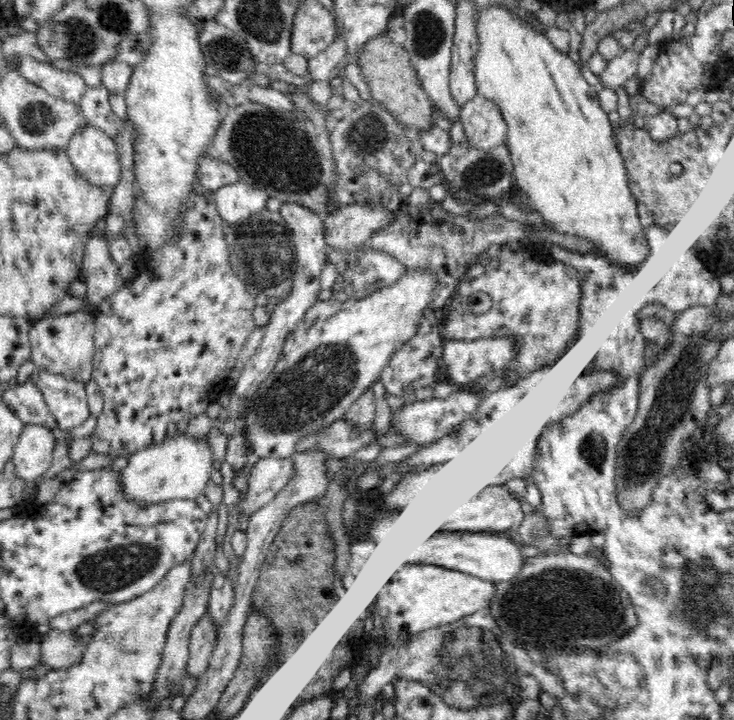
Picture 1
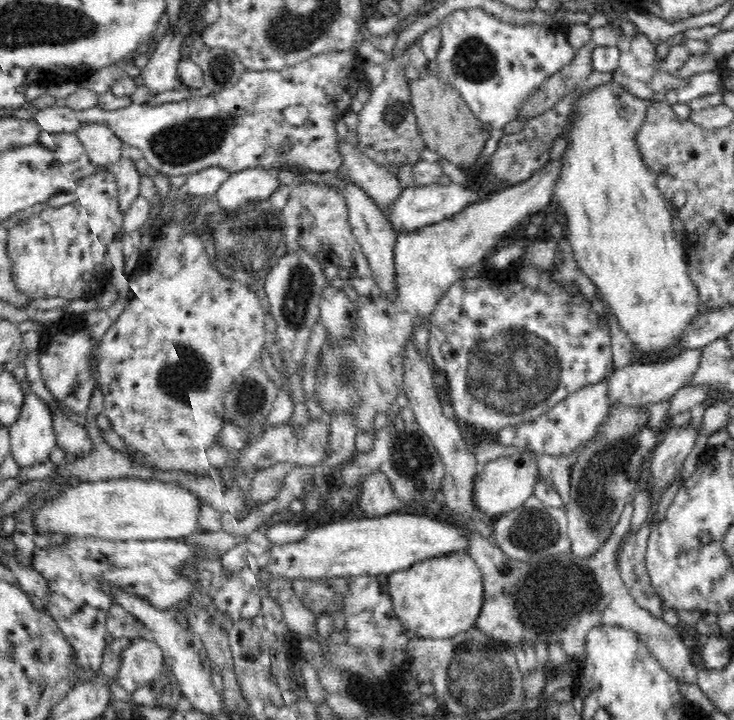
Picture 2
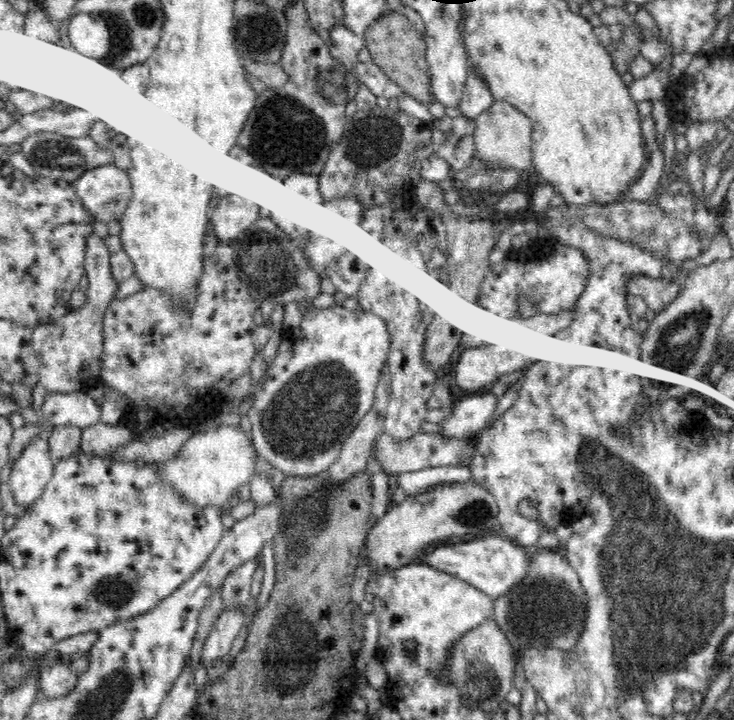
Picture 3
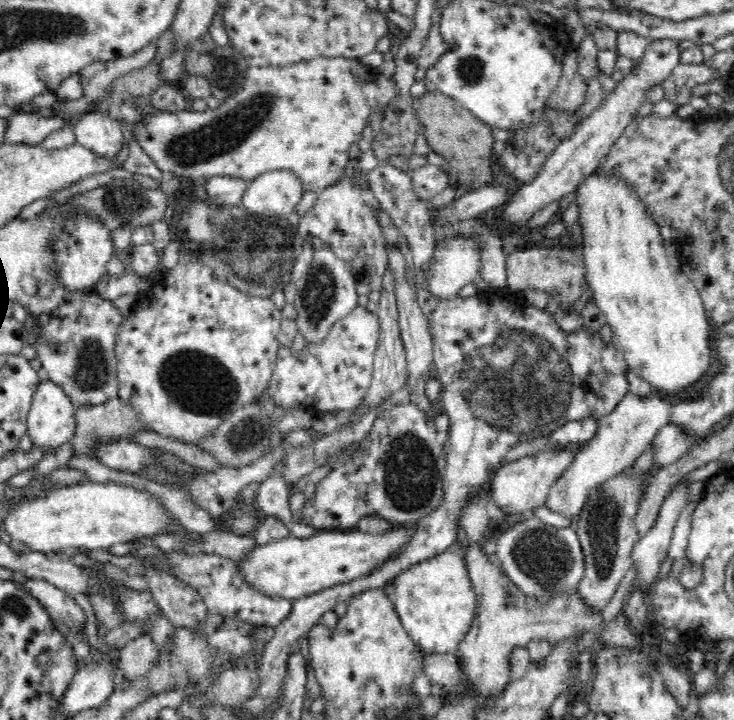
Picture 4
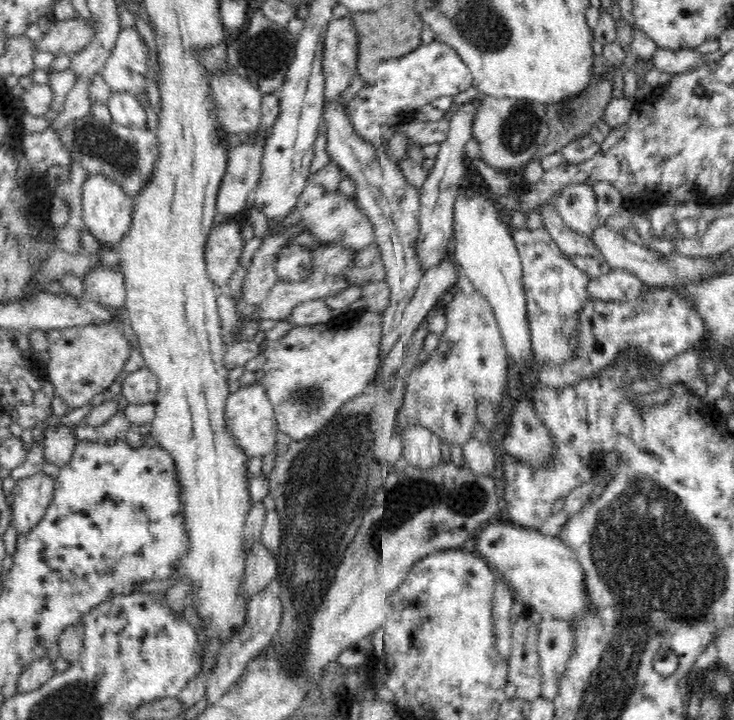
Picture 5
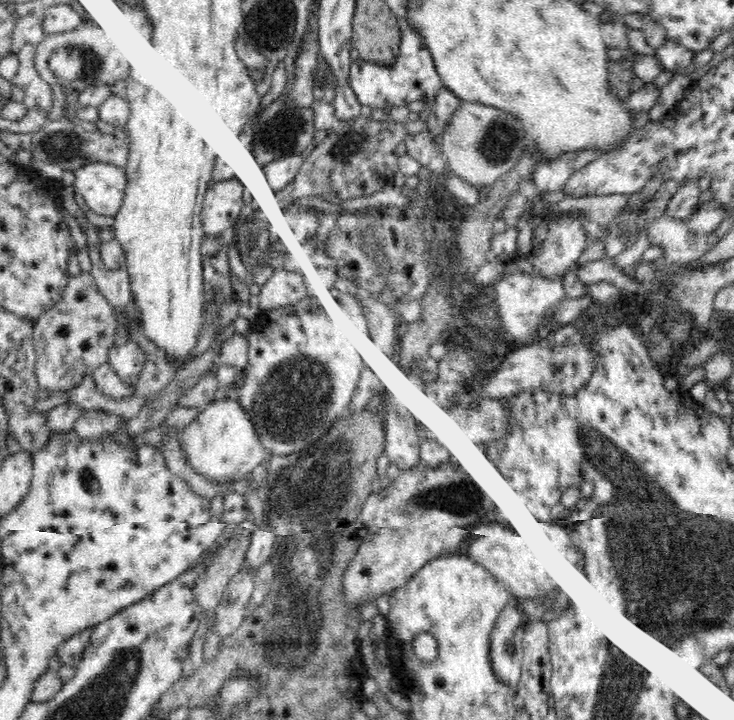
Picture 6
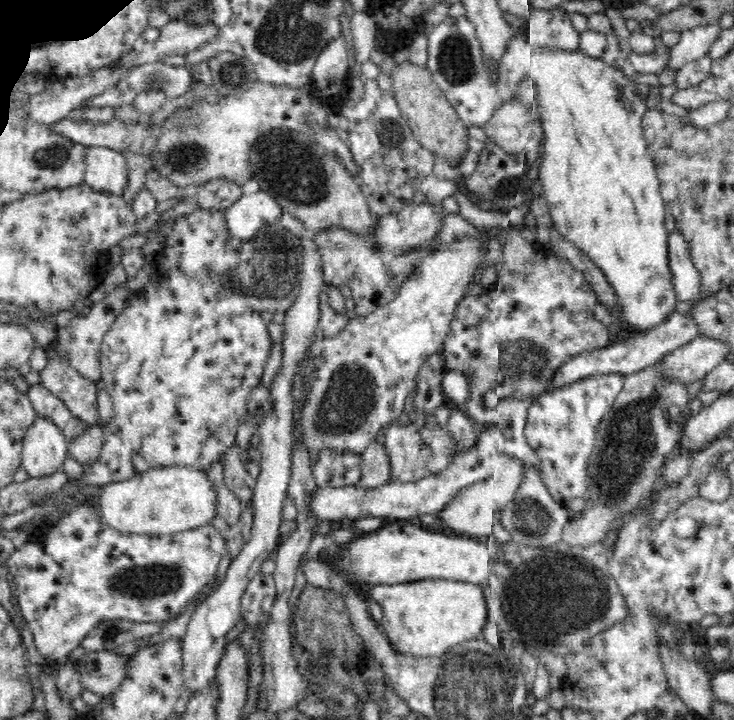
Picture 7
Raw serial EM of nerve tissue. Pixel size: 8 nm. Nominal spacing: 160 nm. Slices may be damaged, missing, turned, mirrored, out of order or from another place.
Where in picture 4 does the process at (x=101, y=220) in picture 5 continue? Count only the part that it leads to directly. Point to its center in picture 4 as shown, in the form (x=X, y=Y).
(x=98, y=132)

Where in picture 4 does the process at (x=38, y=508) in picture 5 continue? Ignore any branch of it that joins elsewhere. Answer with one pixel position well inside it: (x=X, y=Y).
(x=51, y=421)

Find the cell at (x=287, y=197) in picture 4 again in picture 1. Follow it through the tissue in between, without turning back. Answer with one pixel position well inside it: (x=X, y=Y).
(x=234, y=203)

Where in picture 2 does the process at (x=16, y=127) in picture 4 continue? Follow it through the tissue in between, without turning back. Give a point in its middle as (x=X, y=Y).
(x=239, y=128)

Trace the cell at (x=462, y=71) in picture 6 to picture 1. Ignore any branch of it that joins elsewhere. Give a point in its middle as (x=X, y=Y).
(x=563, y=145)

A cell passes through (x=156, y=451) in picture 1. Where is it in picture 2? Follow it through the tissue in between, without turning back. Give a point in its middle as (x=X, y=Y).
(x=125, y=509)

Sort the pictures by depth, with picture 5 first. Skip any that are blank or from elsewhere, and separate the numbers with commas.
5, 6, 3, 1, 7, 2, 4

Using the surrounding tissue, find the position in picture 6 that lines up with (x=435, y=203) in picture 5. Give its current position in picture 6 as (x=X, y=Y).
(x=406, y=224)

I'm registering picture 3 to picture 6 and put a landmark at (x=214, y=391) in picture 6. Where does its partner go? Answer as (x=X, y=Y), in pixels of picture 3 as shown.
(x=223, y=401)

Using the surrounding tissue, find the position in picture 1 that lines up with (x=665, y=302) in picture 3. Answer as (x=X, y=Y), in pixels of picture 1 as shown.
(x=674, y=315)

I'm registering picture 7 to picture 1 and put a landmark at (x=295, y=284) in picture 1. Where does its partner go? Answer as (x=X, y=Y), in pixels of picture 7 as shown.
(x=299, y=298)

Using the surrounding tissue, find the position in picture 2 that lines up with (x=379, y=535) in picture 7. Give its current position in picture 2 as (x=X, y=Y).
(x=383, y=520)

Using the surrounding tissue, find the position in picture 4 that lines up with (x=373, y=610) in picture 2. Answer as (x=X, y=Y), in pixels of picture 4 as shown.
(x=372, y=616)

